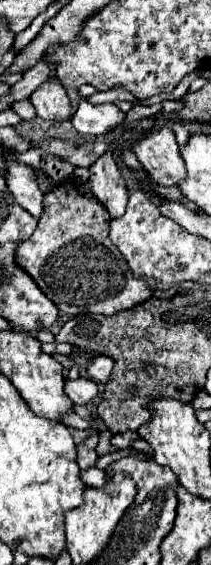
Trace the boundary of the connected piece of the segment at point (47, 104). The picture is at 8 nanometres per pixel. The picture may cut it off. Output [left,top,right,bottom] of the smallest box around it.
[30,80,72,122]

